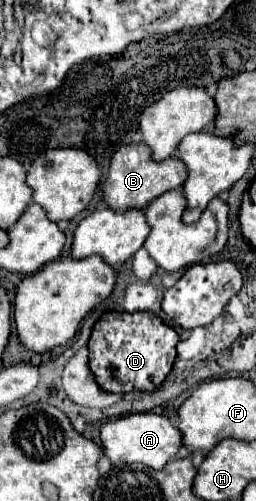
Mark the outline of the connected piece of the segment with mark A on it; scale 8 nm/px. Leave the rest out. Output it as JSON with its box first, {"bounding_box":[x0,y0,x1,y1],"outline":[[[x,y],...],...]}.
{"bounding_box":[100,413,182,469],"outline":[[[134,413],[134,415],[110,419],[102,423],[100,429],[104,455],[112,461],[112,465],[142,463],[152,469],[162,469],[170,459],[176,457],[176,453],[182,447],[180,437],[182,437],[180,431],[170,423],[170,419],[156,413]]]}

